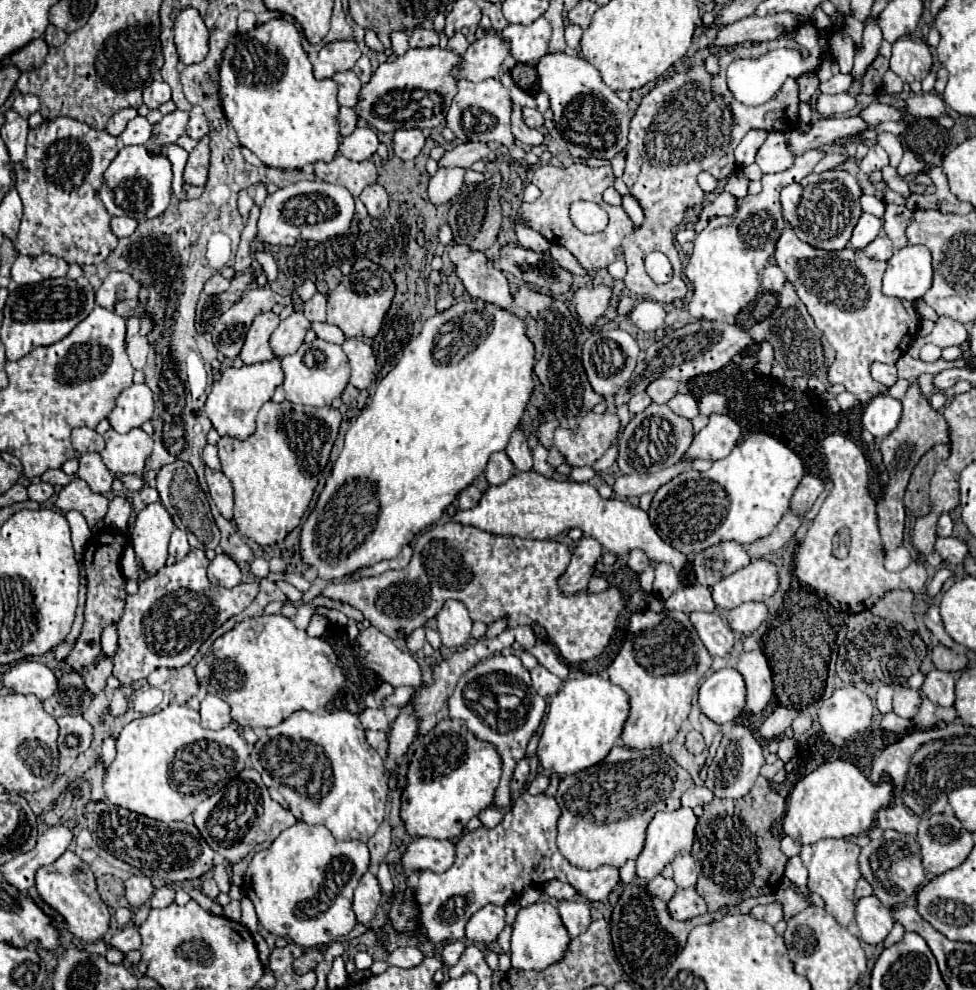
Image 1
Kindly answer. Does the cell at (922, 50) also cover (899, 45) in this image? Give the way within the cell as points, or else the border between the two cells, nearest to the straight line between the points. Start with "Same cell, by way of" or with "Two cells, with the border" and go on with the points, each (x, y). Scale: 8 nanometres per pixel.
Same cell, by way of (910, 47)

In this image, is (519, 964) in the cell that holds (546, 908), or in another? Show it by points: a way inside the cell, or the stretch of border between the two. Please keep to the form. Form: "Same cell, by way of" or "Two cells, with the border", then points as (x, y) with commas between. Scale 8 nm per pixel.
Same cell, by way of (545, 921), (520, 948)

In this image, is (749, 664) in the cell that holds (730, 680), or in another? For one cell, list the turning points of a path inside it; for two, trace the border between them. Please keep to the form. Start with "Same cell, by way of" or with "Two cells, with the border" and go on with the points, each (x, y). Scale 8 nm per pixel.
Two cells, with the border (734, 665), (735, 669), (744, 678), (746, 685), (744, 714)

